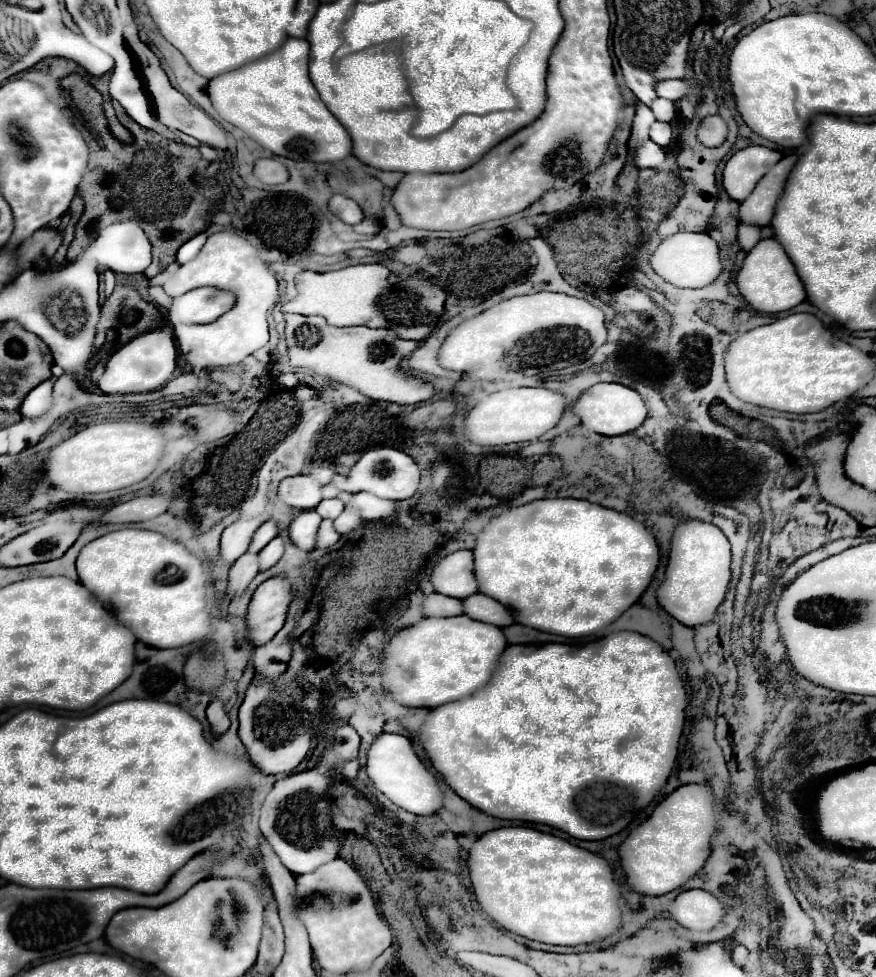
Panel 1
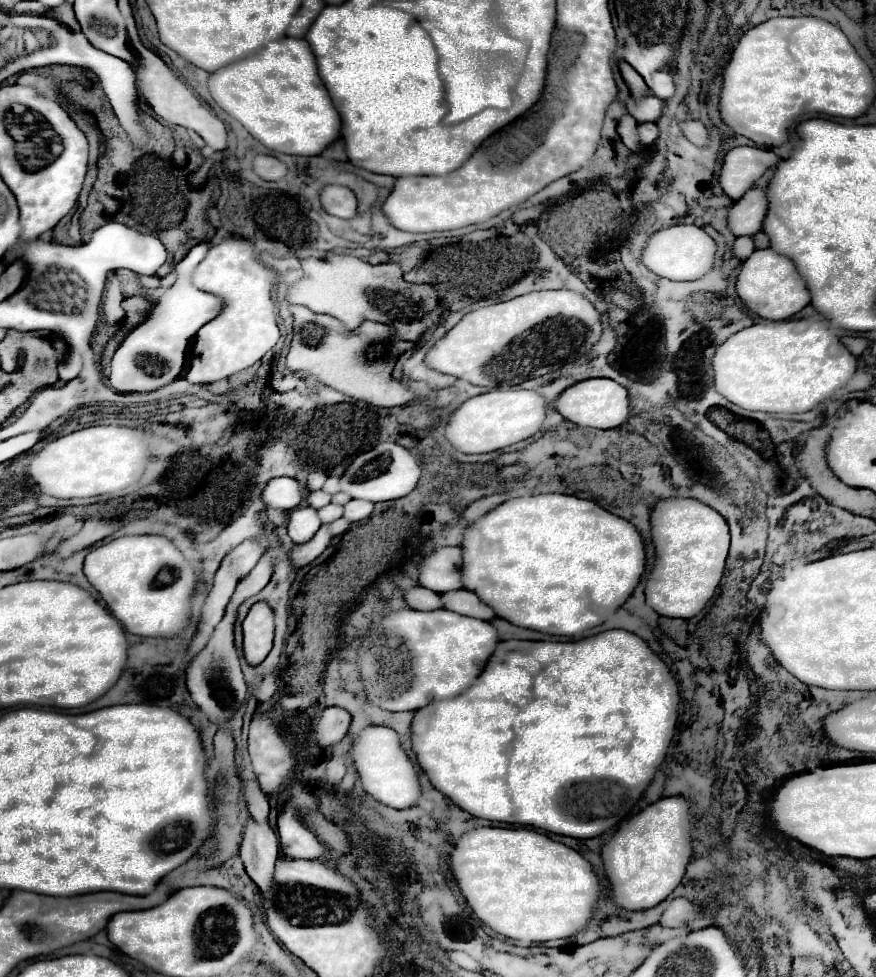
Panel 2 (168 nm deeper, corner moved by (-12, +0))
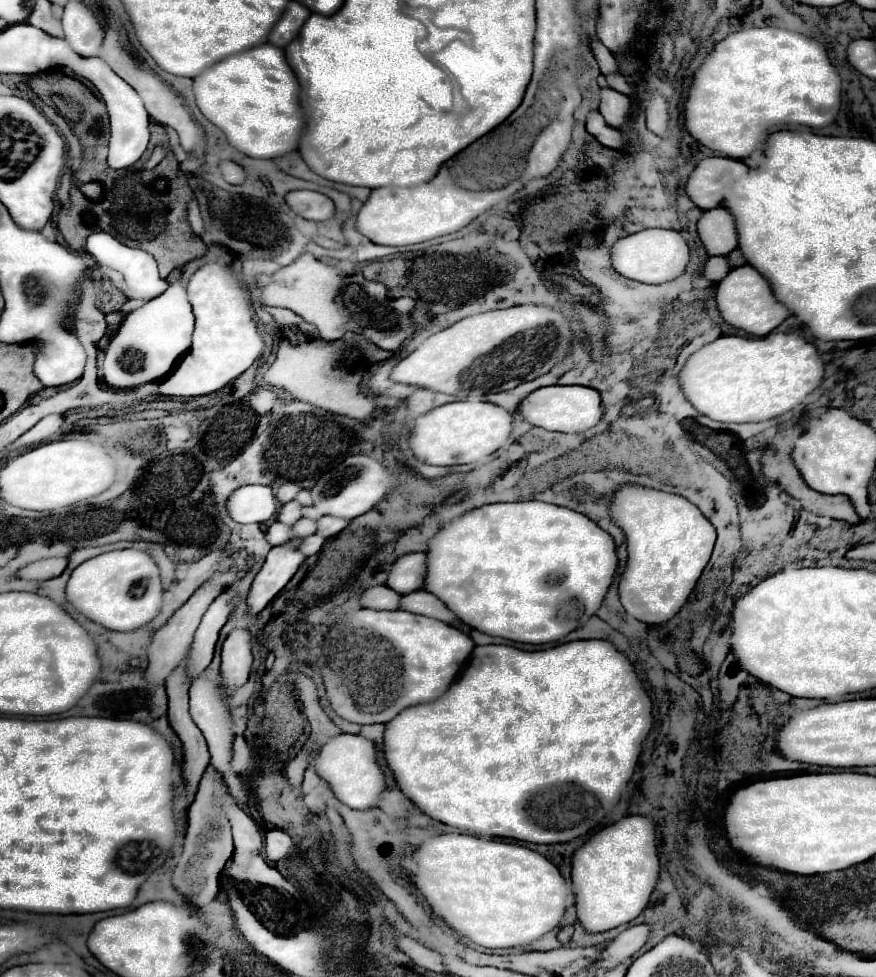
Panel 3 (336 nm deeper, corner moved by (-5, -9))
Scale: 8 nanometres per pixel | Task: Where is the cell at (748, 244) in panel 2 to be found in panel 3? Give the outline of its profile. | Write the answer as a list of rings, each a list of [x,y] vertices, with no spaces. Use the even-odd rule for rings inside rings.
[[[711,256],[705,264],[705,276],[711,280],[711,282],[721,282],[727,274],[729,274],[731,266],[729,266],[729,260],[727,256]]]

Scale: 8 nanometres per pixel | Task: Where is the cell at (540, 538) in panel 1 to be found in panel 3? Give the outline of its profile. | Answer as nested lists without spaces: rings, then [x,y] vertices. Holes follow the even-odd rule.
[[[515,502],[515,504],[487,504],[481,506],[477,510],[471,510],[463,516],[459,516],[457,520],[443,524],[441,530],[431,538],[429,542],[429,570],[427,570],[427,590],[433,592],[437,598],[441,598],[449,610],[455,610],[455,614],[469,626],[491,634],[491,636],[499,636],[499,638],[507,638],[513,642],[525,642],[525,644],[547,644],[547,642],[559,642],[561,638],[565,638],[569,632],[581,628],[591,616],[597,614],[597,610],[601,608],[605,594],[609,592],[609,586],[615,580],[617,574],[617,566],[619,566],[619,556],[617,556],[617,548],[615,548],[615,540],[611,538],[609,532],[601,530],[593,520],[589,520],[587,516],[563,508],[563,506],[555,506],[555,504],[547,504],[547,502]]]

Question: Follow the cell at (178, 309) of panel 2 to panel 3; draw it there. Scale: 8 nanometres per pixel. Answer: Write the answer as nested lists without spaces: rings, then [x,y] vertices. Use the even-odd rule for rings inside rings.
[[[171,294],[159,296],[155,308],[153,300],[149,300],[145,306],[129,312],[105,352],[105,382],[115,390],[127,390],[161,380],[165,374],[169,374],[175,360],[189,350],[193,320],[195,318],[191,306],[187,302],[183,306],[183,302],[179,302],[179,298]]]

